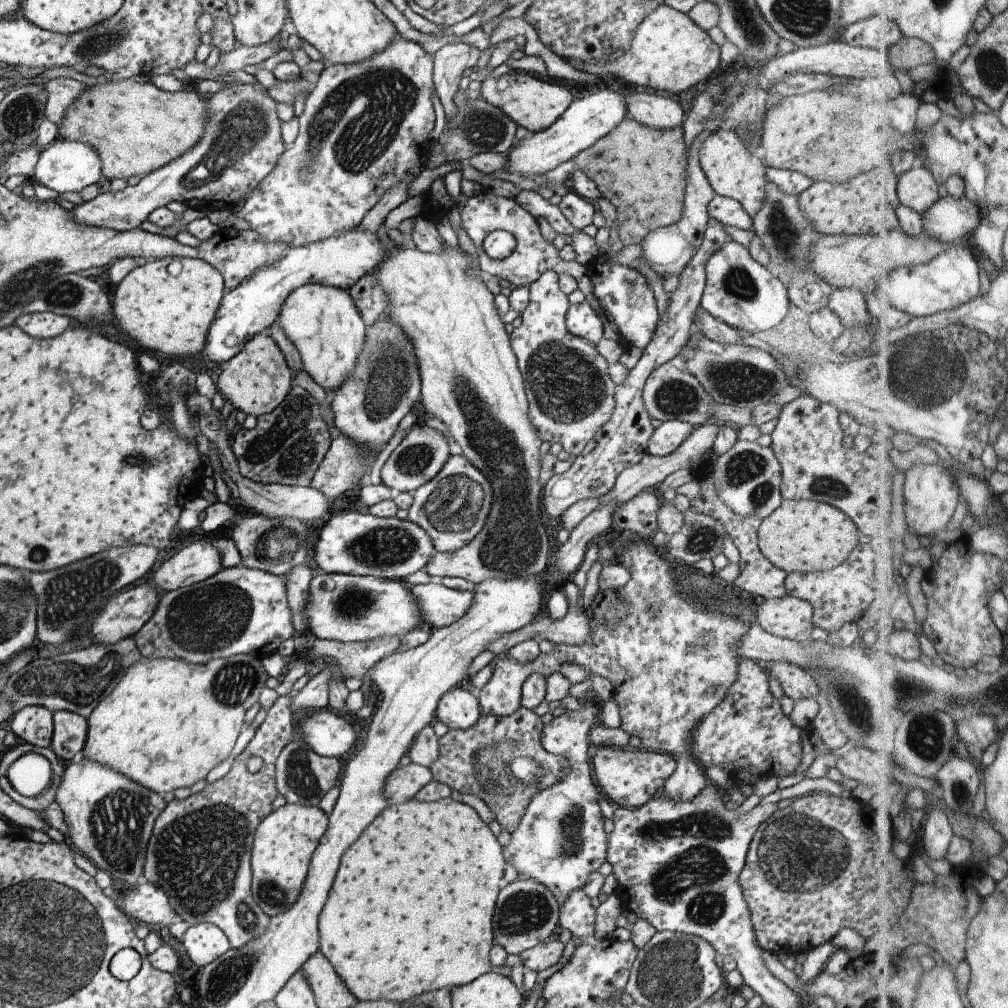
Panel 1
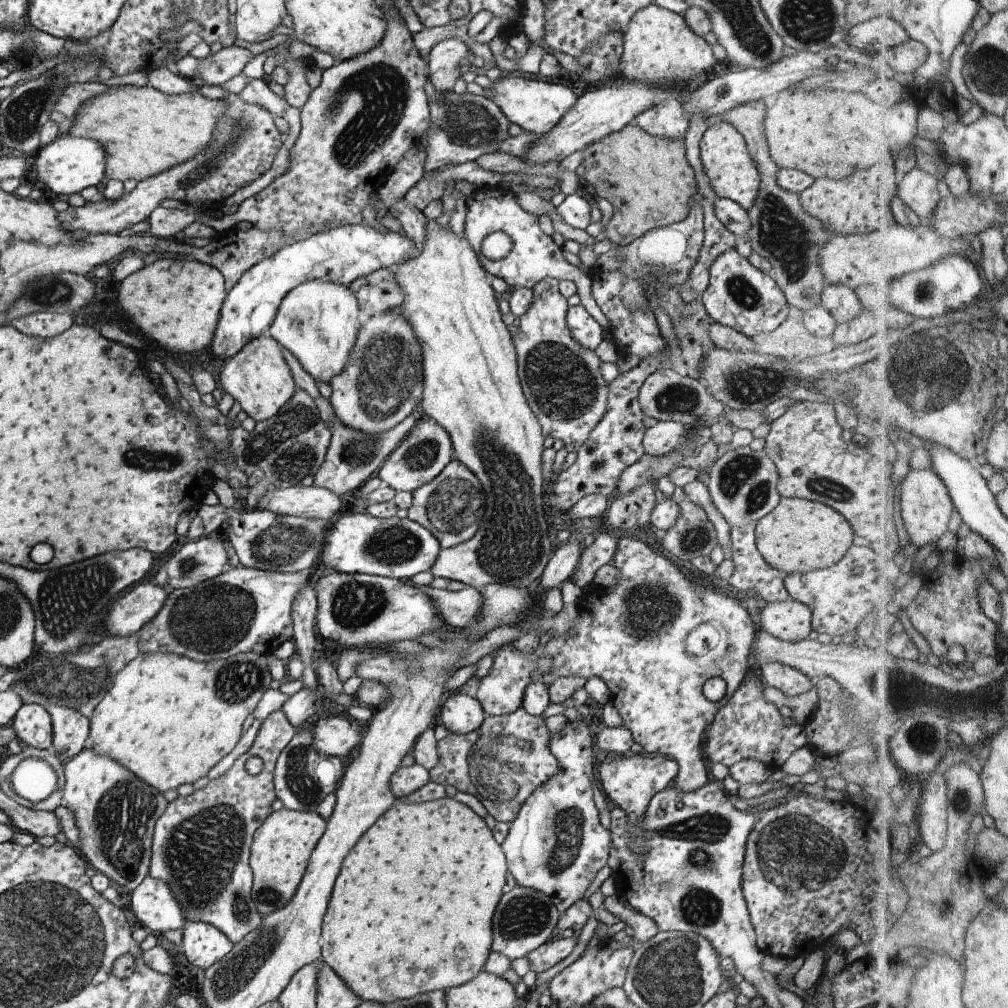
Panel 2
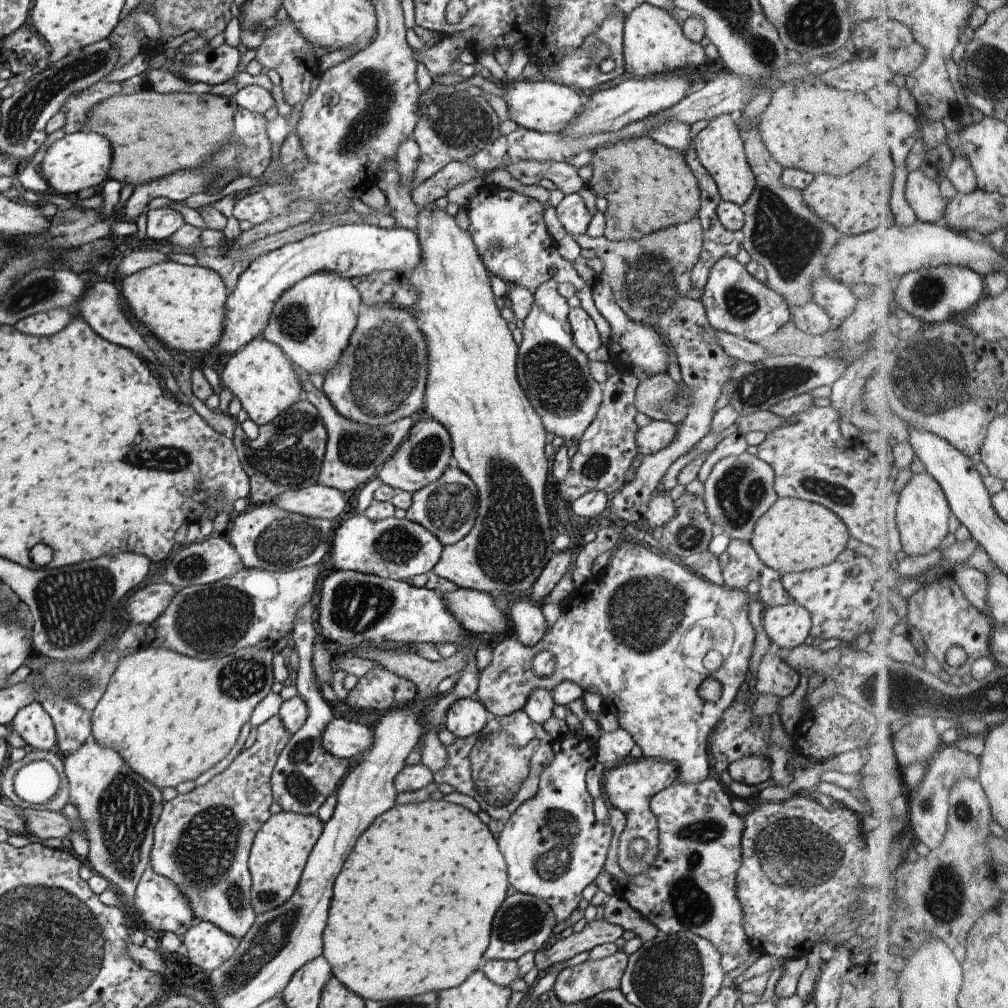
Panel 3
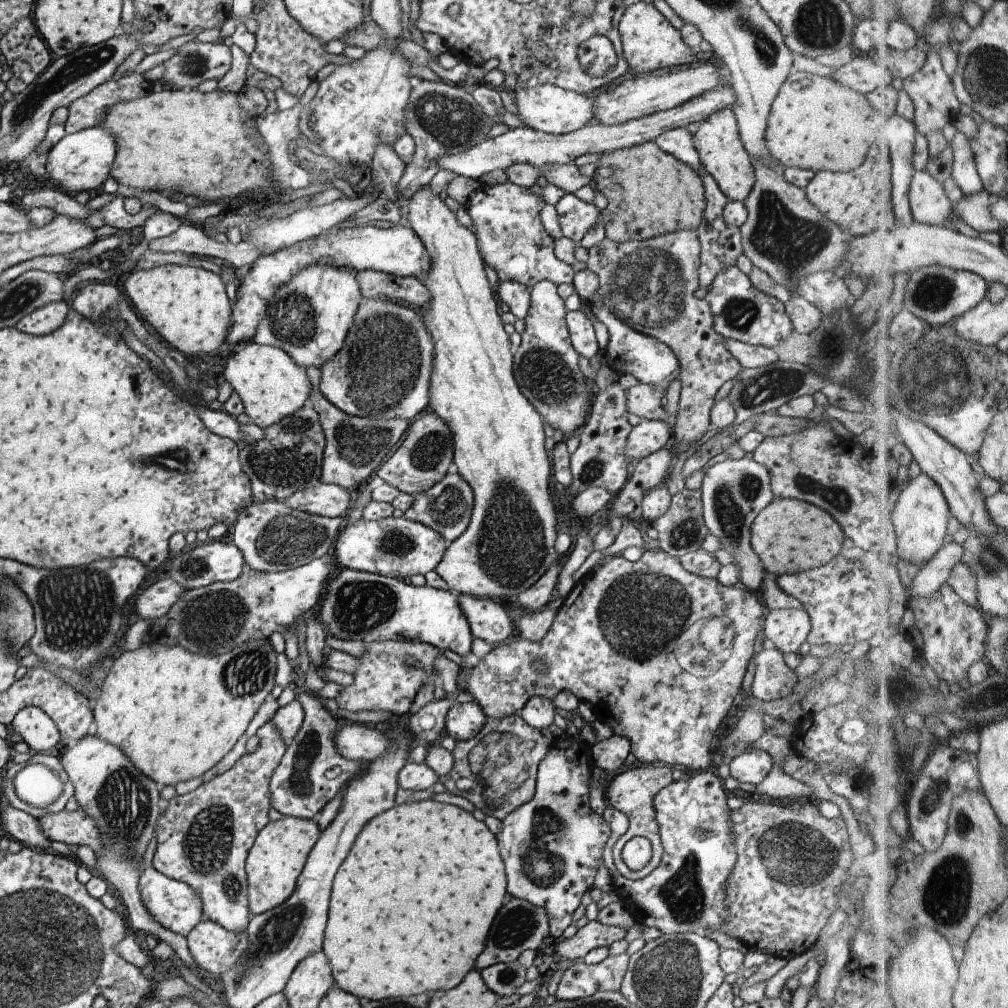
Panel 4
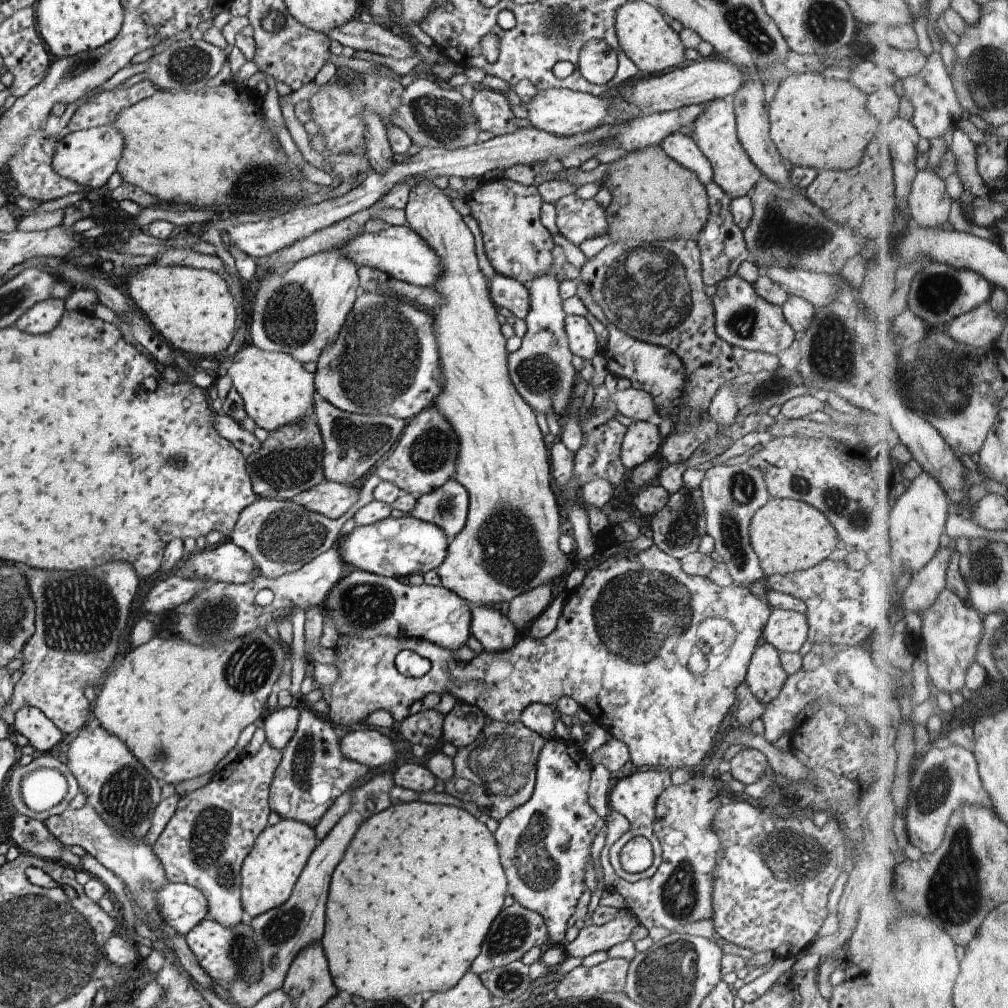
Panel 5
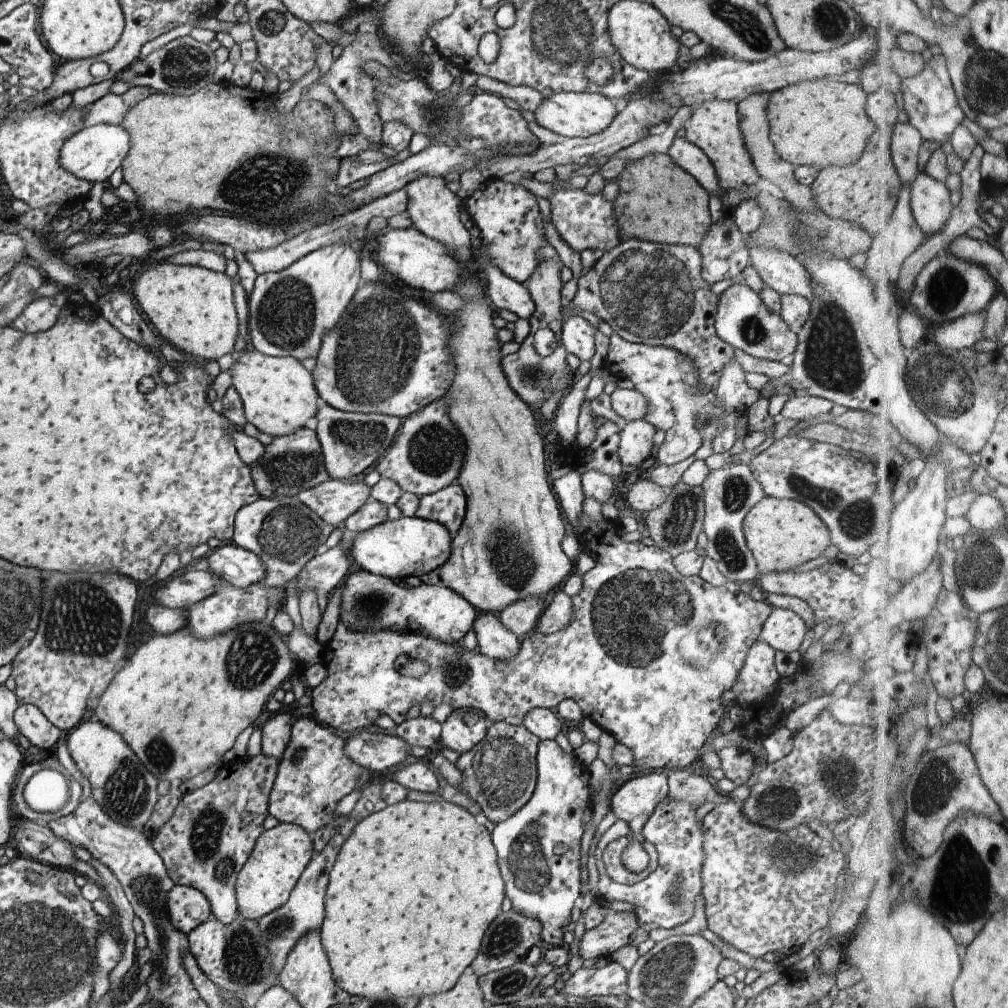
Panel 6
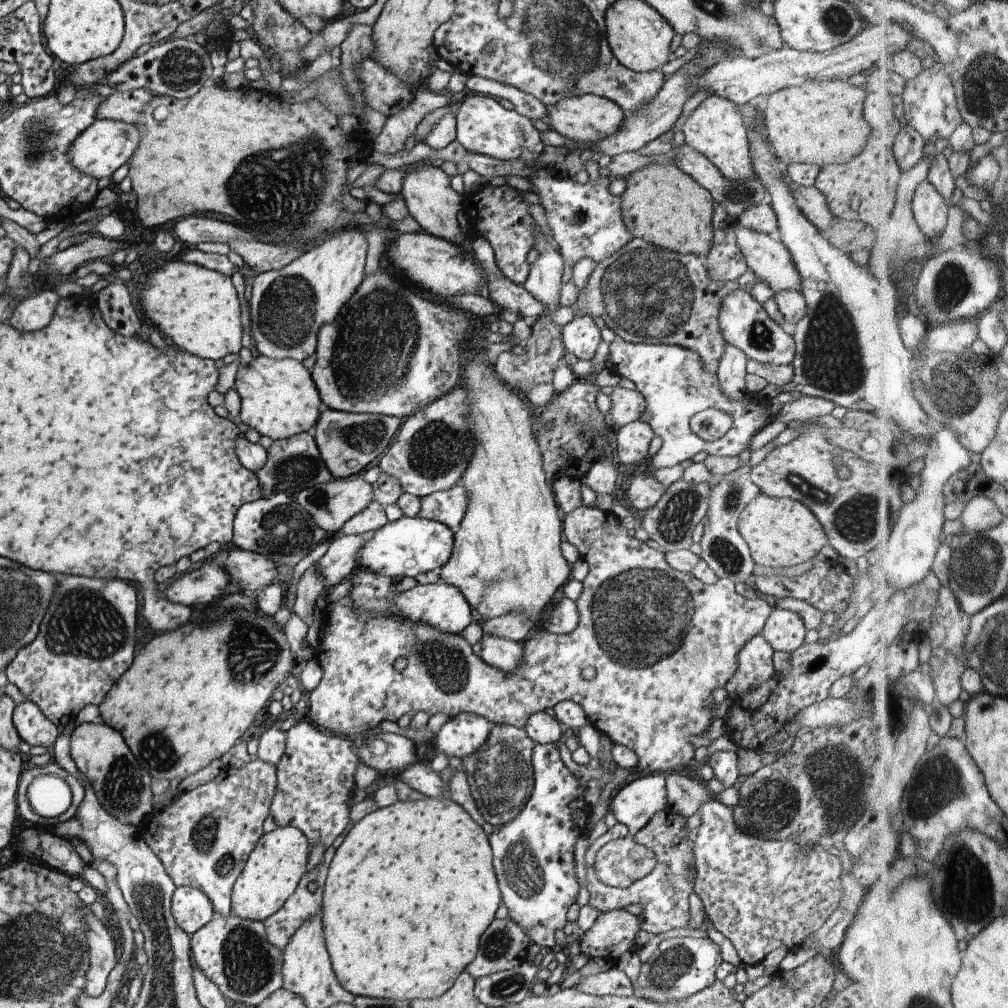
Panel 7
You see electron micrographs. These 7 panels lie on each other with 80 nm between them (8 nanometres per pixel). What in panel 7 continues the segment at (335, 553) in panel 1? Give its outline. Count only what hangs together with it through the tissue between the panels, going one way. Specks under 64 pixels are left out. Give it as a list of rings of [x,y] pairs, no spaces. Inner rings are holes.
[[[403,517],[388,522],[373,532],[374,536],[360,548],[358,565],[368,571],[390,577],[393,581],[415,578],[420,574],[440,569],[452,556],[454,533],[439,521],[421,517]]]

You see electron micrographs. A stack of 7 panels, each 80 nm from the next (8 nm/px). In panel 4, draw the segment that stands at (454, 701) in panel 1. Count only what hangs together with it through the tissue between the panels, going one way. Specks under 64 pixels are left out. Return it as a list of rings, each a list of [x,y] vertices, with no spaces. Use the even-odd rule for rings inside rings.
[[[455,702],[447,712],[445,734],[452,736],[456,742],[464,741],[480,732],[488,717],[478,703]]]

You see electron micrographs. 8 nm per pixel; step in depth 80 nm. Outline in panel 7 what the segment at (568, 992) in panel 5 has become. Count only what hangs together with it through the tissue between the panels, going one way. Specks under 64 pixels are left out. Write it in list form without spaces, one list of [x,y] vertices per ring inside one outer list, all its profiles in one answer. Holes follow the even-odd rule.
[[[618,967],[610,968],[606,972],[594,974],[594,976],[583,976],[573,988],[576,988],[579,992],[598,997],[609,995],[618,997],[633,996],[633,986],[628,976],[622,968]]]

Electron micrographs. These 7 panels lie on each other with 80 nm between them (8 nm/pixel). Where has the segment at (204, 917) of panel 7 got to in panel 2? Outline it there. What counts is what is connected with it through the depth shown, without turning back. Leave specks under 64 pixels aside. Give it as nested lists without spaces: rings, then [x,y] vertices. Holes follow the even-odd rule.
[[[150,875],[133,890],[130,910],[140,926],[159,936],[188,924],[168,885]]]

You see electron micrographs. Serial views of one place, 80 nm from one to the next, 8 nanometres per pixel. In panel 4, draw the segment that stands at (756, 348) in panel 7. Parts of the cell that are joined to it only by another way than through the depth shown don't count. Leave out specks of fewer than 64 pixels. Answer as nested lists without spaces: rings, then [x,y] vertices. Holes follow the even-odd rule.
[[[736,265],[720,269],[709,285],[710,290],[704,299],[710,305],[715,331],[724,338],[771,348],[792,332],[793,324],[785,311],[785,304],[775,296],[758,290],[749,276]]]

